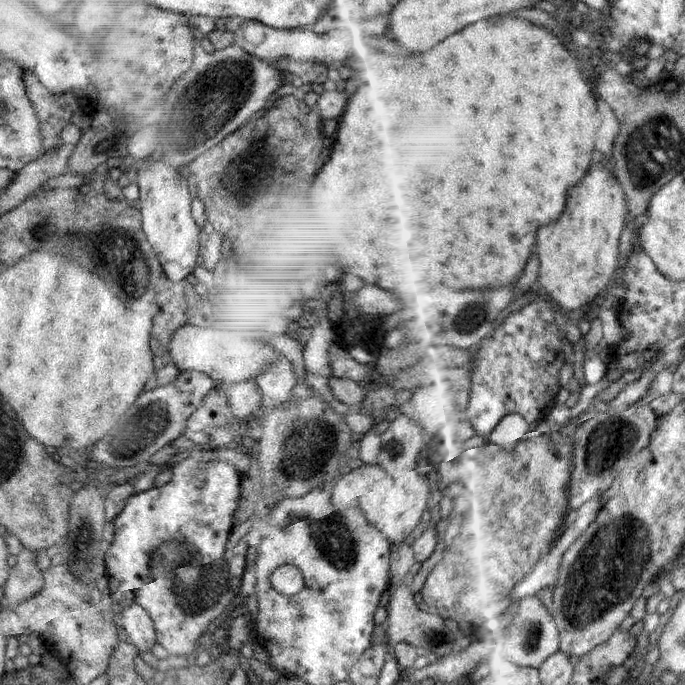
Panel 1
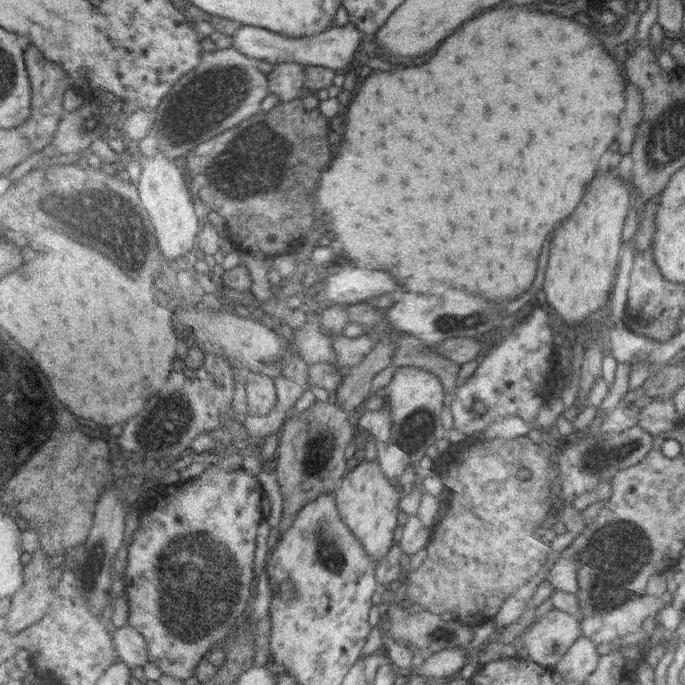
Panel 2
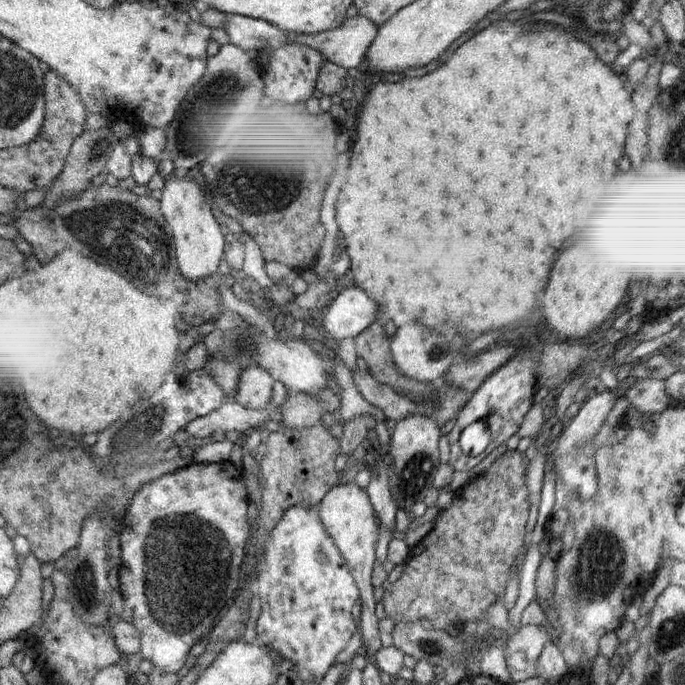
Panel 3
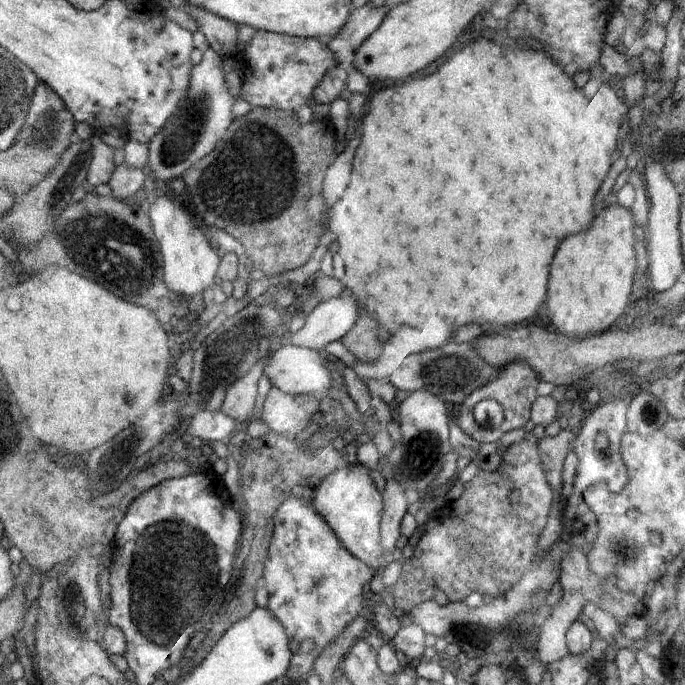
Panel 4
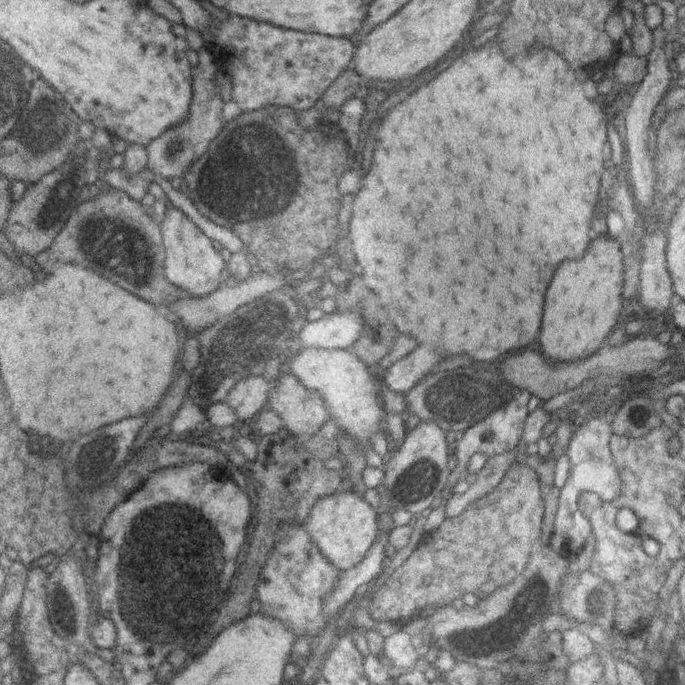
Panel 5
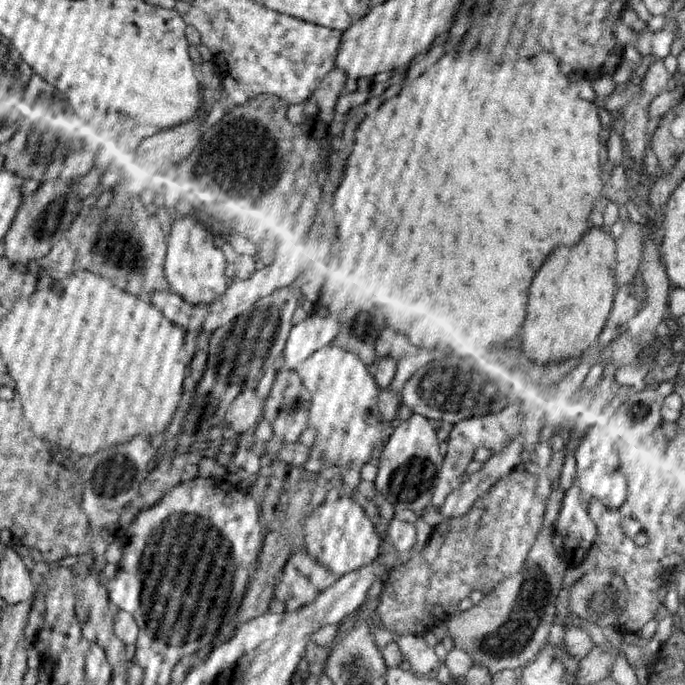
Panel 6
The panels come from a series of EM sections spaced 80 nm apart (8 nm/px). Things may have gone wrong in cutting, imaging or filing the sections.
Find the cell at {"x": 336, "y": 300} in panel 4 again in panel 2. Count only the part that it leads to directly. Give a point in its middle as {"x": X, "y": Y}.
{"x": 354, "y": 284}

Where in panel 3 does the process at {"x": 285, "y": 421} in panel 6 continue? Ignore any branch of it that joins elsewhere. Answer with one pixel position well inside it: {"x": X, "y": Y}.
{"x": 302, "y": 411}

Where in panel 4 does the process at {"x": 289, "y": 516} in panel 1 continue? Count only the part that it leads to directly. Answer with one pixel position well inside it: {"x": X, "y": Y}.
{"x": 315, "y": 583}

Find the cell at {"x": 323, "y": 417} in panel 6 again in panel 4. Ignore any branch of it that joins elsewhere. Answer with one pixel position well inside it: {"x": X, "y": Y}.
{"x": 296, "y": 370}

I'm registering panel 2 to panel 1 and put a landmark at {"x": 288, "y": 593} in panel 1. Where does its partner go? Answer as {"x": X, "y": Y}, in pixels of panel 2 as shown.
{"x": 291, "y": 606}

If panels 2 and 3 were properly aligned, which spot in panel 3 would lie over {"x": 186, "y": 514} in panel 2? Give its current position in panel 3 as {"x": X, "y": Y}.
{"x": 173, "y": 504}

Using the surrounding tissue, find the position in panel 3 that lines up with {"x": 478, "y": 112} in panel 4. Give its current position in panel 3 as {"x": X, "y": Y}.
{"x": 484, "y": 108}

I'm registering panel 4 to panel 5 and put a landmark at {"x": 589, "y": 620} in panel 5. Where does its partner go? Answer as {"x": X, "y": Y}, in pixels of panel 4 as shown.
{"x": 588, "y": 607}

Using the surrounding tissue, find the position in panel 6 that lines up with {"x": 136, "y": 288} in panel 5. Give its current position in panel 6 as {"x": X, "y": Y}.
{"x": 142, "y": 289}

